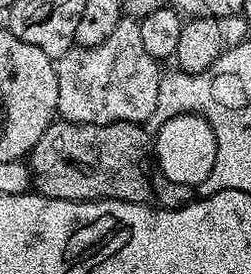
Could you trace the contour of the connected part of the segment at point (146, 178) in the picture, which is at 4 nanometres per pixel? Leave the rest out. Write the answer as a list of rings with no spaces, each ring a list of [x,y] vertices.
[[[54,119],[53,124],[43,130],[43,138],[35,142],[27,163],[32,187],[52,200],[122,200],[145,204],[149,208],[182,208],[191,200],[191,189],[187,185],[171,182],[157,164],[154,137],[142,125],[131,122],[76,124],[70,120]]]

